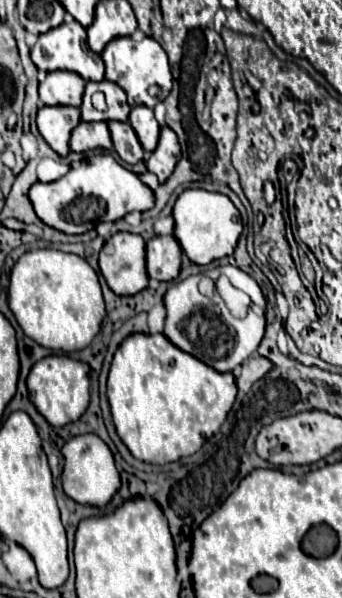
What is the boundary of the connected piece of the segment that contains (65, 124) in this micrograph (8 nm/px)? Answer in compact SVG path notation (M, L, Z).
M40 107L36 125L44 141L62 157L70 153L70 133L80 123L80 111L76 107Z

